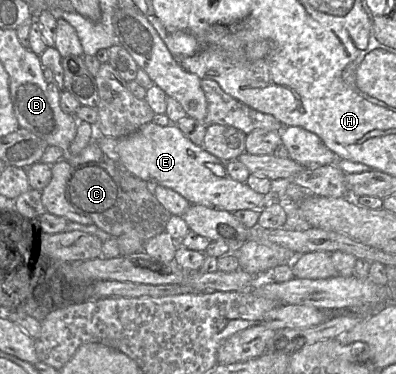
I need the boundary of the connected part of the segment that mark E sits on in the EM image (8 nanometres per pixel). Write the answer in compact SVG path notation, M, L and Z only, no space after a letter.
M149 122L134 133L118 139L119 163L132 175L152 185L162 185L183 196L190 204L221 209L233 213L244 209L261 210L269 203L269 197L252 190L246 183L232 179L226 170L226 162L207 152L203 146L192 143L176 124L160 126Z

